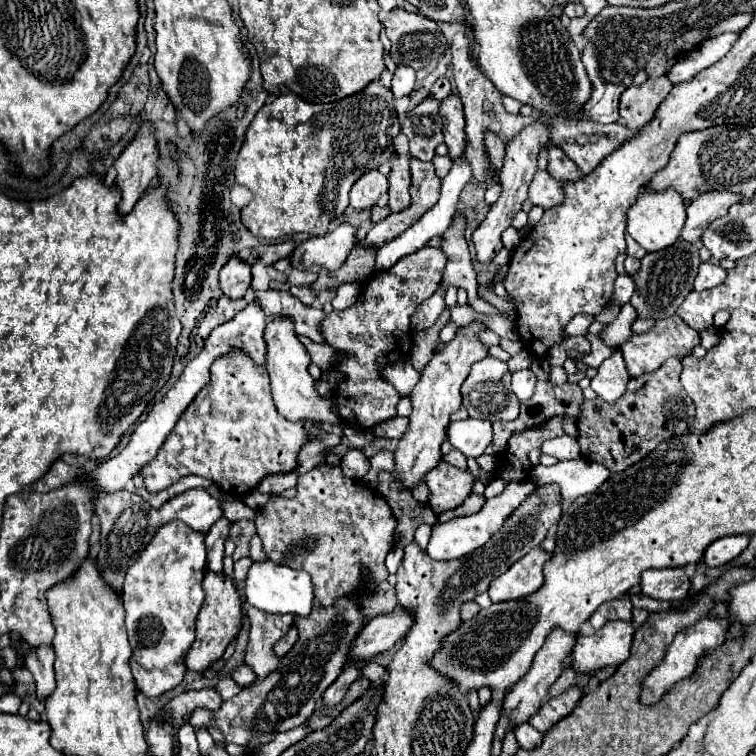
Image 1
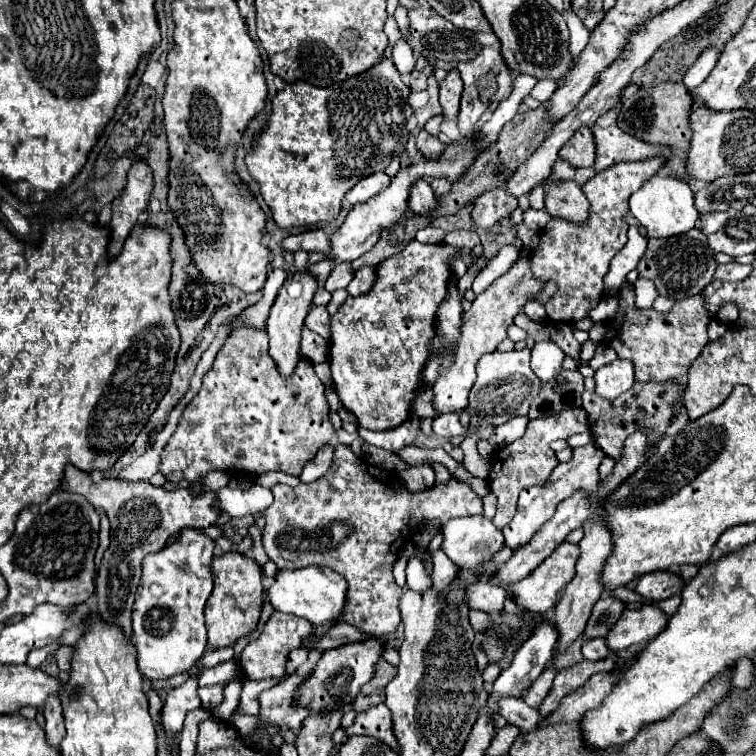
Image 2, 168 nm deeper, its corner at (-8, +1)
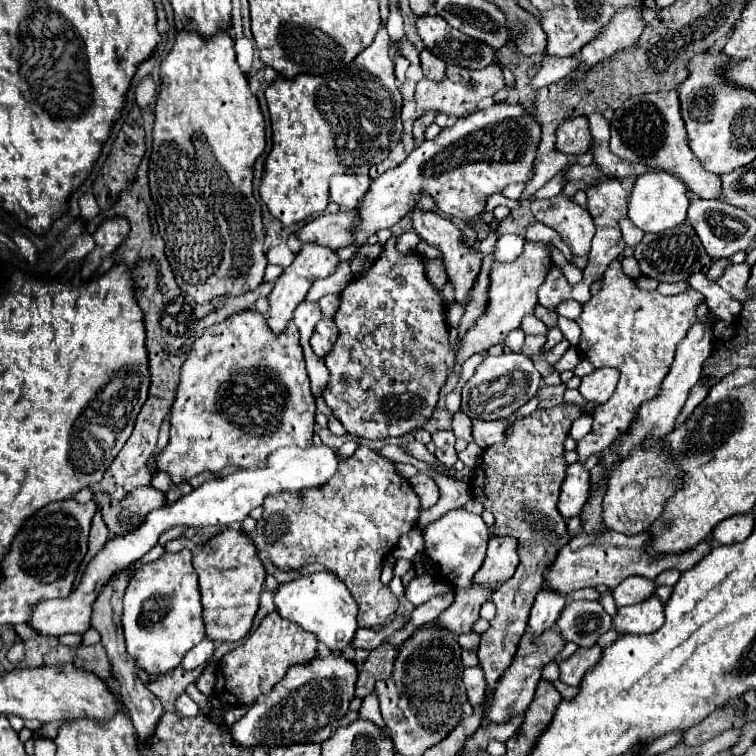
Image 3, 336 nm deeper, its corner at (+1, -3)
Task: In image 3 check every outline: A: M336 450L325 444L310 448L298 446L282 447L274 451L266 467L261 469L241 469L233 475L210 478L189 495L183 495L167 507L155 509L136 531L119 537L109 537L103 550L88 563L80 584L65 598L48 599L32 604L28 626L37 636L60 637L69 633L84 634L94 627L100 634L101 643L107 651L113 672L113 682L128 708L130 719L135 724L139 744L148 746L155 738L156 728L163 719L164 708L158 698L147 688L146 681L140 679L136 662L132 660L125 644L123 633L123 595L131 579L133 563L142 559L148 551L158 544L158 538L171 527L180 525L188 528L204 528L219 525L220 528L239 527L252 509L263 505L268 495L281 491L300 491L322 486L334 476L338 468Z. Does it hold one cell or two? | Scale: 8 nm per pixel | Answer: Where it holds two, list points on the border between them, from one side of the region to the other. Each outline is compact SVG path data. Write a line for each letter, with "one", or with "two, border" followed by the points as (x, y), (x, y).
A: two, border (132, 564), (118, 570), (100, 588), (91, 604), (91, 625)

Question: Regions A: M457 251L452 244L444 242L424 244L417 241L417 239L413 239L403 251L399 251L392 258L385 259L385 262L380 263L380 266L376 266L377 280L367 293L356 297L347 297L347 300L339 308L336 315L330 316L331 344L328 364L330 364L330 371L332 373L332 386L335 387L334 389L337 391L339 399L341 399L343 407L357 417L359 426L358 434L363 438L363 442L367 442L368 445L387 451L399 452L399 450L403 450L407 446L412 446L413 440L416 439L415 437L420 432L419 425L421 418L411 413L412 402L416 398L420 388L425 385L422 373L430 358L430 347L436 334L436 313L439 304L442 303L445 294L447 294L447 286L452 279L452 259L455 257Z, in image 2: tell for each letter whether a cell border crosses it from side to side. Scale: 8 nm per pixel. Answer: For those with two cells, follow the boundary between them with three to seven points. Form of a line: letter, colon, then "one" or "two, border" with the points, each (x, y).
A: two, border (411, 413), (392, 429), (373, 431), (364, 427), (359, 428)

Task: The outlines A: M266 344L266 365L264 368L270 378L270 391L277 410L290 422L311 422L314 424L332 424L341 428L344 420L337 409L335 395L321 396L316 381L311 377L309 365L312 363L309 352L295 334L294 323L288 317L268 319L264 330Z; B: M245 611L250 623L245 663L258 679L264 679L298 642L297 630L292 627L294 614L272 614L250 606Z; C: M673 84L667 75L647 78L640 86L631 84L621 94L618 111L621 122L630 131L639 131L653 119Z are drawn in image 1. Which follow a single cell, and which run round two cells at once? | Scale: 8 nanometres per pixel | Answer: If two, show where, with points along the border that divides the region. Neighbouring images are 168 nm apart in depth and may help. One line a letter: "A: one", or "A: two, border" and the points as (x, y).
A: one
B: two, border (291, 626), (272, 647), (273, 653), (279, 659)
C: one

